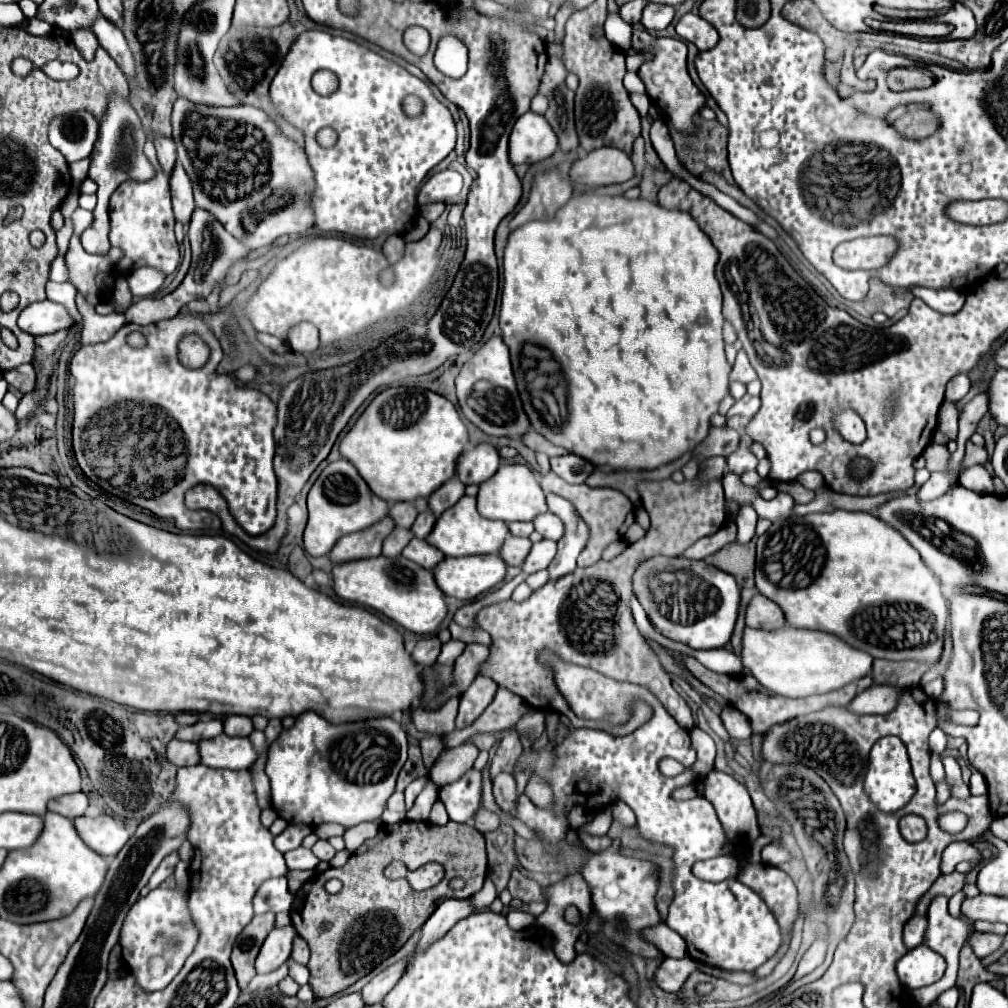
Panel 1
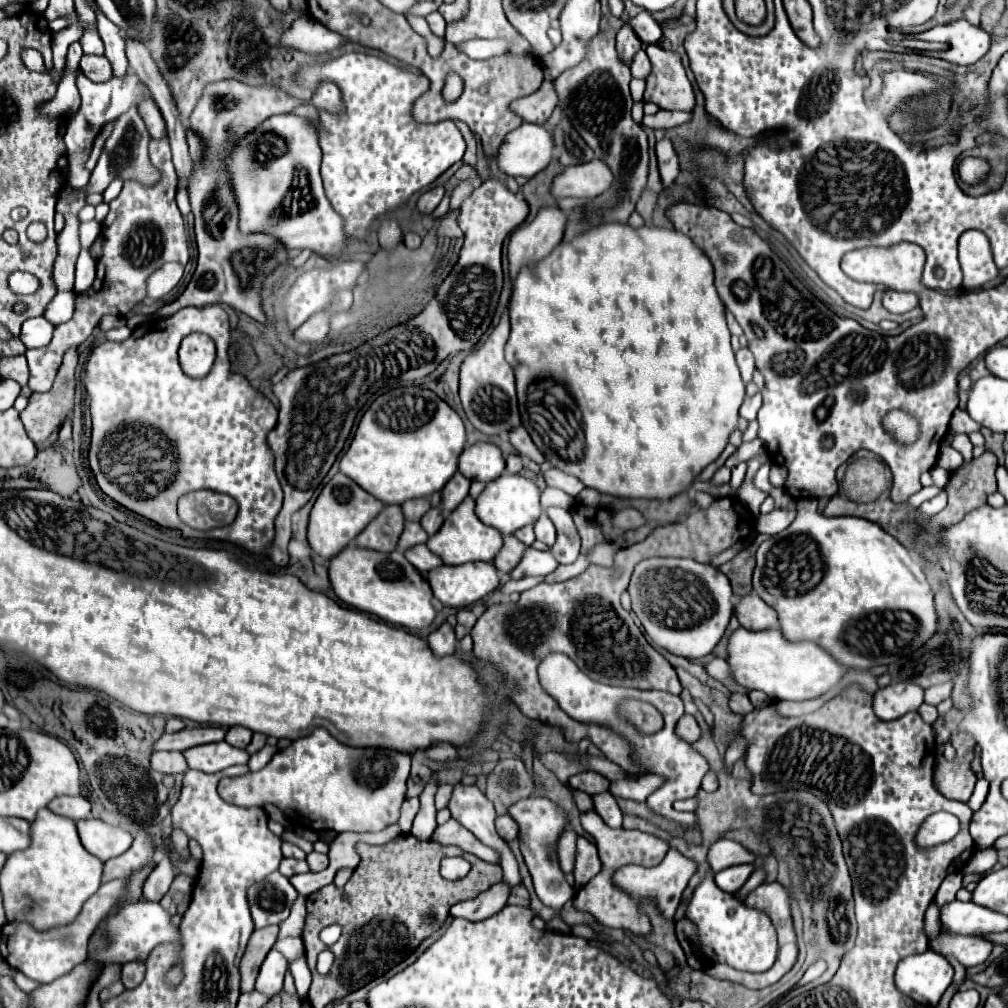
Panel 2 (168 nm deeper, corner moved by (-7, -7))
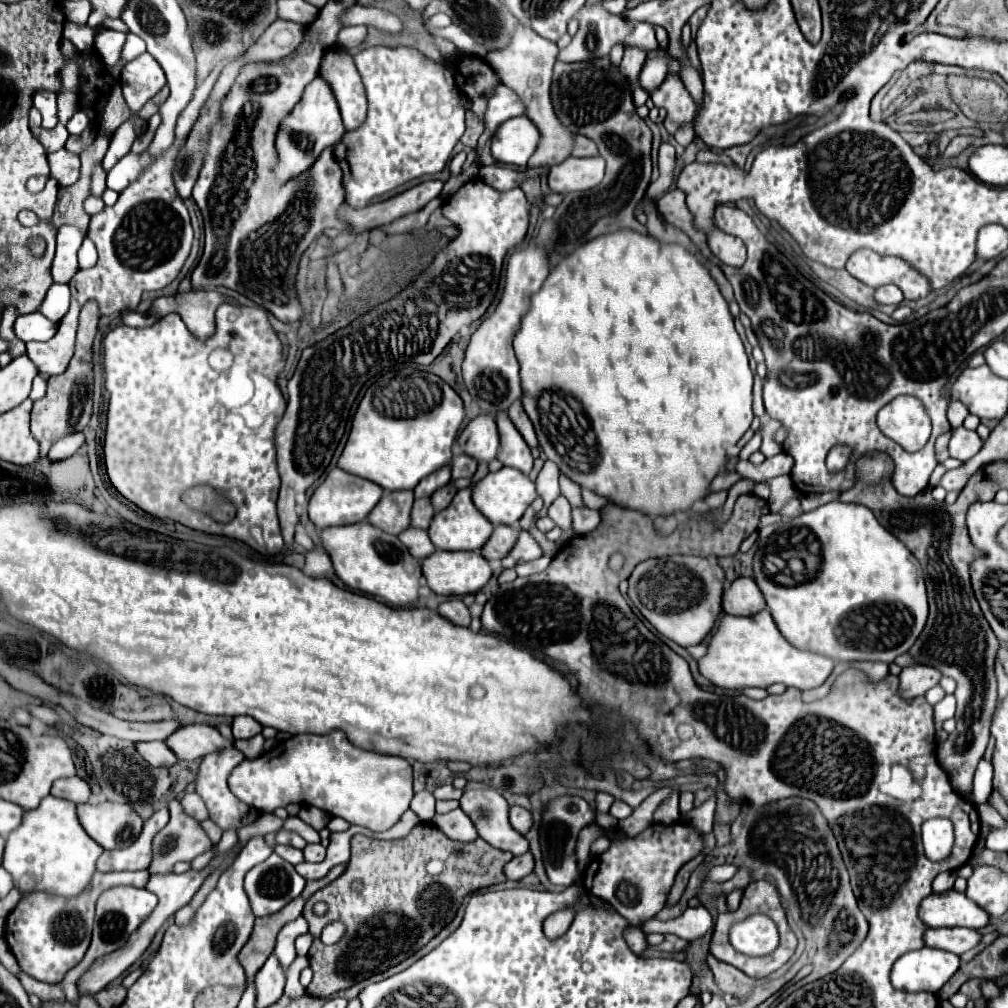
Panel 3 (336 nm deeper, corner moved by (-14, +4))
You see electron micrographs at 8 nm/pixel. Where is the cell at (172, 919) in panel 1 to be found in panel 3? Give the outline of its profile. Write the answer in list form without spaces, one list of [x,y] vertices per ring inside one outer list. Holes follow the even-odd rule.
[[[113,887],[113,889],[107,889],[99,901],[97,901],[97,913],[95,913],[95,925],[93,925],[93,939],[91,939],[91,945],[89,945],[89,951],[87,955],[83,957],[83,961],[73,967],[71,971],[67,971],[67,975],[63,977],[61,981],[61,987],[63,987],[63,993],[65,997],[71,1002],[76,1002],[79,993],[75,989],[77,985],[77,979],[81,977],[81,973],[101,955],[105,953],[111,953],[119,947],[123,947],[129,939],[129,933],[135,933],[135,929],[139,929],[139,925],[153,913],[153,909],[157,907],[157,895],[149,893],[147,889],[137,889],[137,887]]]

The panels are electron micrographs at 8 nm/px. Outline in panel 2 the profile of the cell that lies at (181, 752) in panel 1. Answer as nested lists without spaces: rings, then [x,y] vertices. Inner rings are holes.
[[[154,752],[150,756],[150,768],[162,774],[176,774],[188,770],[182,752]]]

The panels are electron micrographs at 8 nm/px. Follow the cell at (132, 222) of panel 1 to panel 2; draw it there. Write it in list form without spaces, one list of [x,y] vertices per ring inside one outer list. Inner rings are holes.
[[[168,138],[150,140],[150,162],[154,168],[160,170],[160,180],[152,186],[144,186],[136,180],[126,180],[122,192],[116,196],[116,200],[110,202],[110,212],[102,222],[102,256],[96,262],[96,280],[92,290],[76,294],[74,316],[66,324],[56,326],[54,338],[48,346],[26,350],[30,368],[28,386],[32,392],[46,392],[52,388],[64,352],[70,346],[78,346],[80,342],[84,342],[98,326],[102,316],[128,316],[132,308],[146,298],[146,280],[154,270],[158,270],[166,262],[188,262],[184,222],[174,200],[178,176],[172,164]]]

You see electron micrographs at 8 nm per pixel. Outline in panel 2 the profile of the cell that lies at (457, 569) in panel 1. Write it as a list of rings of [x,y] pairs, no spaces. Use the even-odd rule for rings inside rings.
[[[490,562],[476,564],[460,564],[460,566],[440,566],[432,568],[426,576],[432,594],[444,604],[452,608],[466,608],[492,590],[498,588],[500,580],[496,576],[496,568]]]

